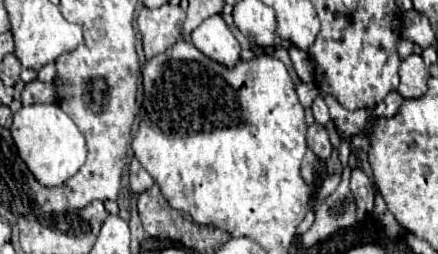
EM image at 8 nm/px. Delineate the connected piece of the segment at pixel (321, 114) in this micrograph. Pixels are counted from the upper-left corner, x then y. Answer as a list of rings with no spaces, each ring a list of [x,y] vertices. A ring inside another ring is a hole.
[[[321,95],[315,97],[311,109],[313,109],[313,117],[315,117],[315,121],[317,121],[319,125],[325,127],[325,125],[329,123],[329,111],[327,111],[327,105],[325,105],[325,101],[323,101]]]

